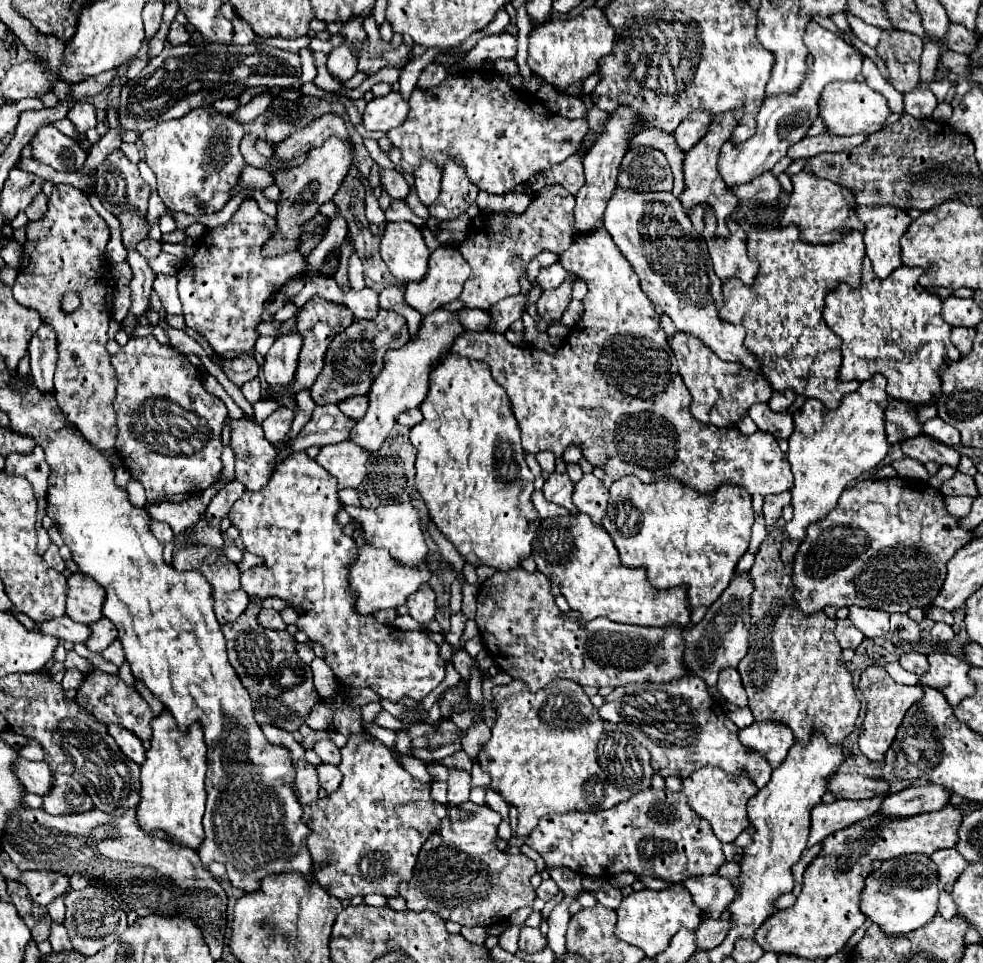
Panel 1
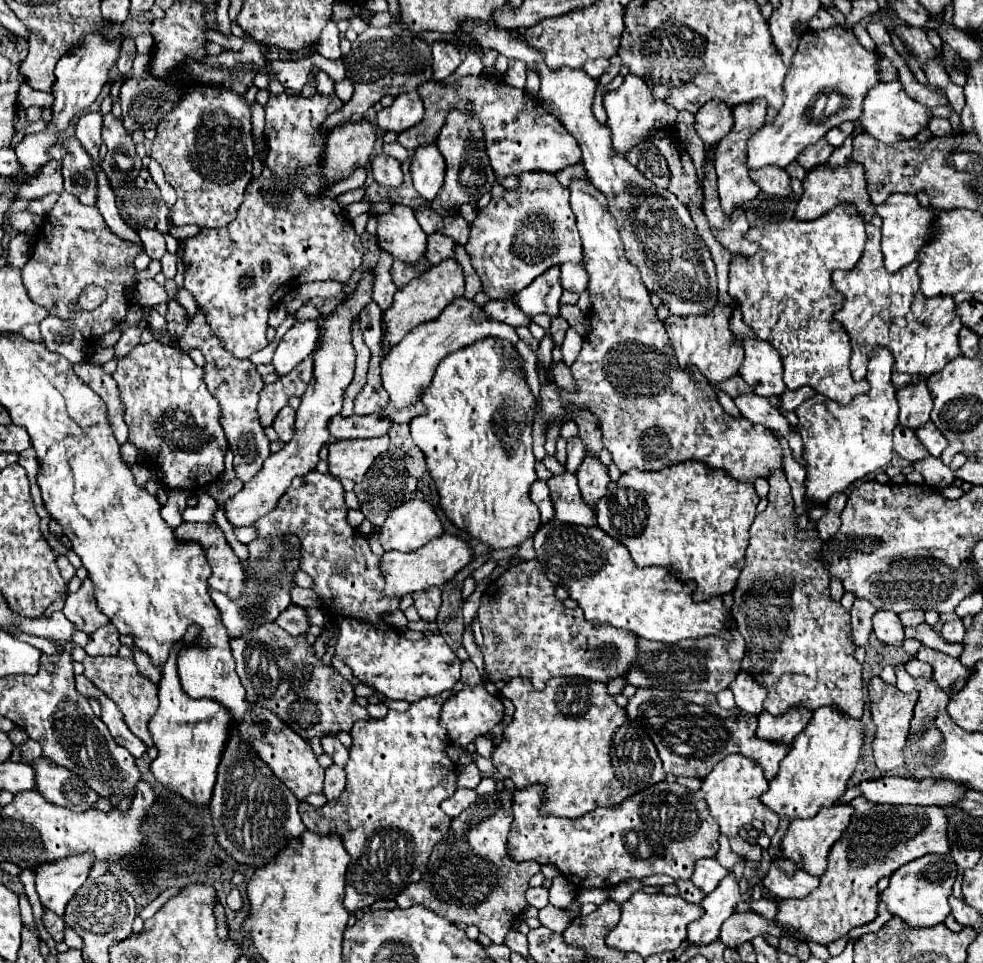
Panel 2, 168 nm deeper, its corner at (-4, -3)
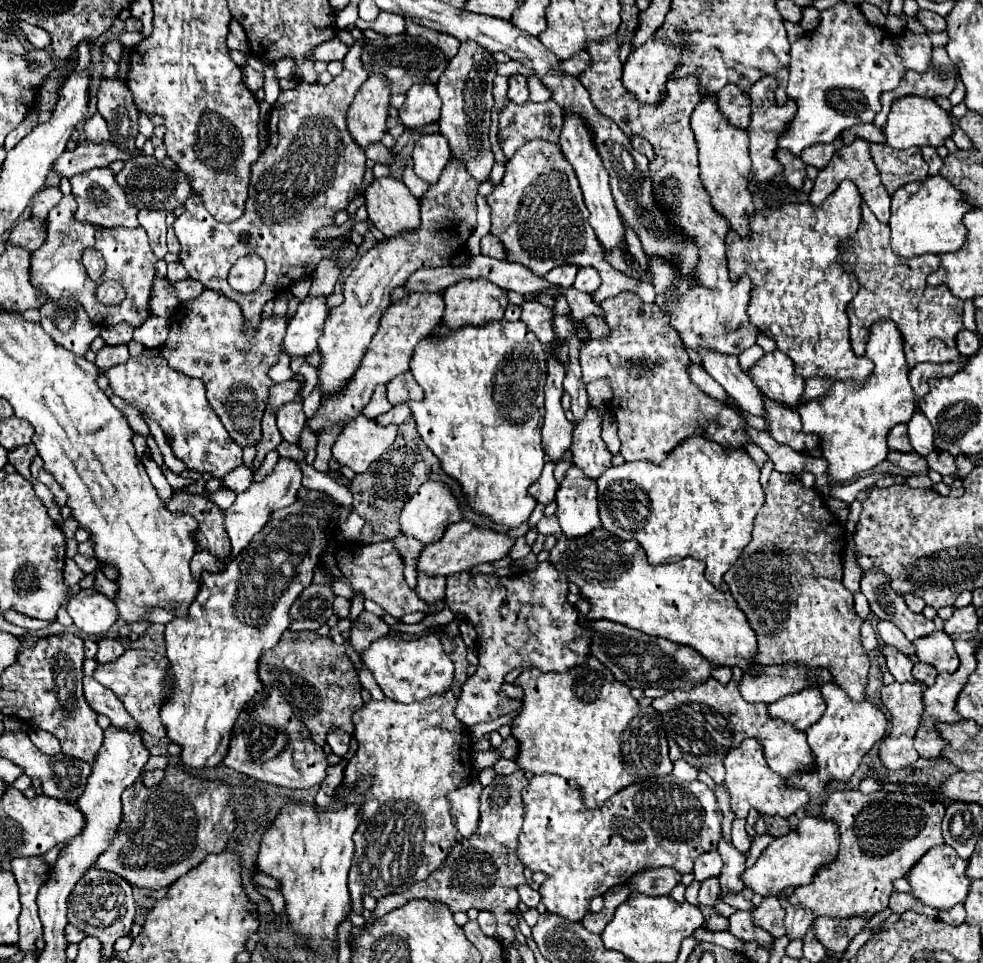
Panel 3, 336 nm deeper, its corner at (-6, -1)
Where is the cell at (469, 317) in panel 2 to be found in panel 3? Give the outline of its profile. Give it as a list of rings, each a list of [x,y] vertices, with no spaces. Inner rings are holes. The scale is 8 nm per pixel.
[[[462,280],[460,286],[448,286],[444,290],[444,302],[446,310],[442,316],[442,324],[448,330],[460,330],[464,326],[484,326],[488,322],[498,322],[504,316],[504,310],[508,306],[506,290],[496,288],[496,284],[488,280]]]

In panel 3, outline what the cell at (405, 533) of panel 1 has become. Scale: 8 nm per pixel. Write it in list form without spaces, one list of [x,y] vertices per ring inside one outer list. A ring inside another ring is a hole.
[[[428,482],[428,484],[422,484],[416,492],[416,496],[412,496],[402,512],[400,512],[400,532],[404,536],[410,536],[410,538],[416,538],[420,540],[422,544],[434,544],[436,540],[440,540],[440,536],[444,536],[444,530],[448,524],[452,522],[460,522],[462,516],[460,516],[460,508],[458,508],[458,502],[456,498],[452,496],[452,492],[448,490],[448,486],[440,484],[440,482]]]

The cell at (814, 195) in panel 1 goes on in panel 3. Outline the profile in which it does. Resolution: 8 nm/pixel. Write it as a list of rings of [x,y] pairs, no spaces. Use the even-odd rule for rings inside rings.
[[[854,140],[852,144],[844,146],[842,150],[838,150],[838,152],[834,154],[834,158],[830,160],[828,166],[820,168],[820,172],[818,172],[816,180],[814,180],[814,188],[812,188],[812,192],[810,192],[810,200],[808,200],[808,202],[810,202],[812,206],[820,206],[820,204],[838,188],[838,184],[840,184],[842,180],[846,180],[846,178],[852,180],[852,182],[858,186],[862,200],[868,204],[868,208],[874,212],[874,216],[876,216],[880,222],[886,224],[888,218],[890,218],[890,196],[888,196],[886,188],[884,188],[882,182],[880,182],[880,176],[878,176],[878,170],[876,170],[876,166],[874,166],[872,158],[870,158],[870,148],[868,148],[868,142],[866,142],[866,140]]]

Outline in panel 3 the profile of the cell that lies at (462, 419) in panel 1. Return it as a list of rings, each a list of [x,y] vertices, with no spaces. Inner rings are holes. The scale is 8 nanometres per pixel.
[[[500,320],[480,328],[466,326],[456,332],[438,328],[432,338],[424,338],[416,346],[410,372],[422,386],[424,400],[408,402],[408,406],[420,438],[440,460],[442,470],[462,486],[472,512],[490,518],[494,524],[518,528],[536,508],[528,488],[540,478],[544,466],[544,450],[540,446],[546,380],[544,346],[520,320]]]

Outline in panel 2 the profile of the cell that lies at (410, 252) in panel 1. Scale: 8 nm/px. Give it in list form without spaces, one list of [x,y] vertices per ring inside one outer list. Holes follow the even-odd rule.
[[[392,204],[390,212],[376,216],[376,236],[380,246],[402,262],[418,262],[426,252],[426,234],[414,210],[406,204]]]

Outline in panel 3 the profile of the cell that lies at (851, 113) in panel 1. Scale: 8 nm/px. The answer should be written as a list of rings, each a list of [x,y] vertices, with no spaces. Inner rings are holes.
[[[902,96],[892,102],[888,120],[884,124],[884,136],[886,144],[896,150],[906,150],[912,146],[942,146],[946,138],[952,136],[952,124],[948,120],[948,112],[942,110],[934,100],[924,100],[922,96]]]

